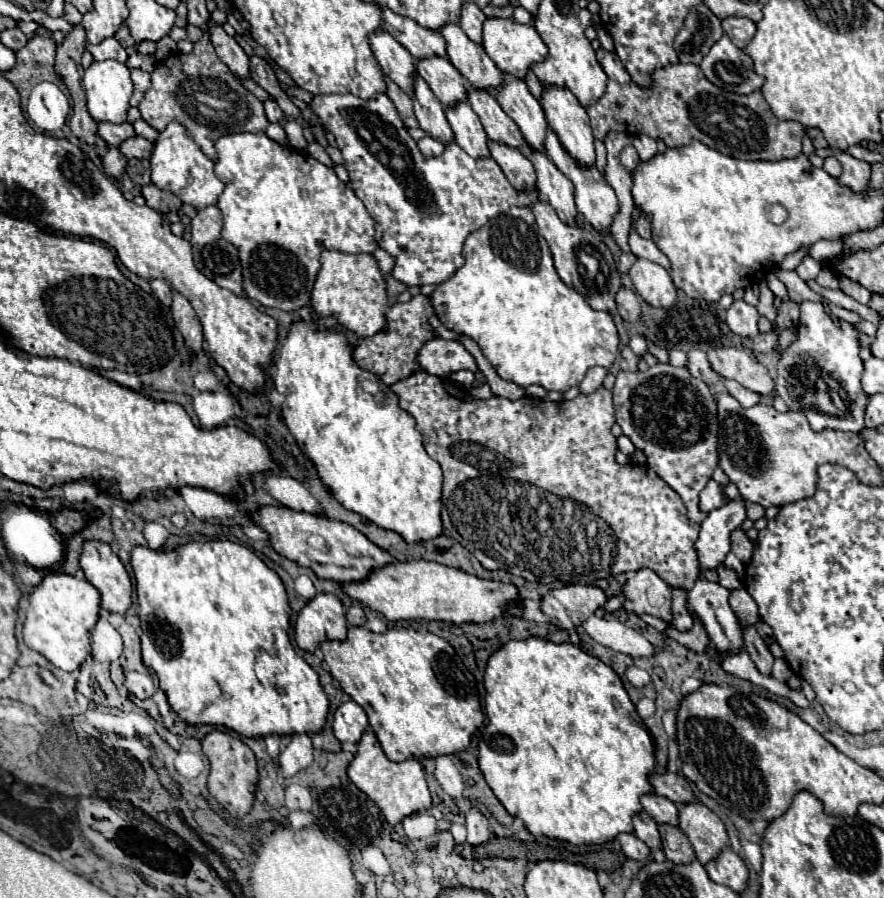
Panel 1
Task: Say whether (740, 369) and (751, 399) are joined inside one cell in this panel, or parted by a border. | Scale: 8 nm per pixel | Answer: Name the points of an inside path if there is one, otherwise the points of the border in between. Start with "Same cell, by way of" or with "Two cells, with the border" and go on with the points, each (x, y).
Two cells, with the border (722, 379), (733, 379), (734, 381), (740, 383), (740, 385), (746, 387), (746, 389), (754, 391), (754, 393), (758, 393), (758, 395), (761, 396)

